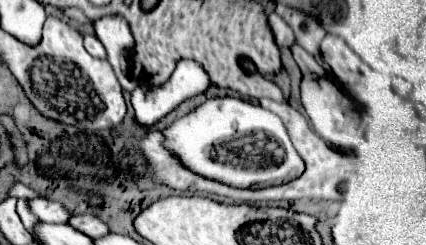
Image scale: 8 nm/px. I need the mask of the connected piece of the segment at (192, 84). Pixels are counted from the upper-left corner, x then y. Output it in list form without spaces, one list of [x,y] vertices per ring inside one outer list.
[[[180,60],[176,64],[174,76],[158,88],[138,86],[132,92],[132,106],[136,110],[136,120],[142,126],[156,124],[162,116],[172,112],[184,100],[204,94],[210,88],[210,76],[196,60]]]

